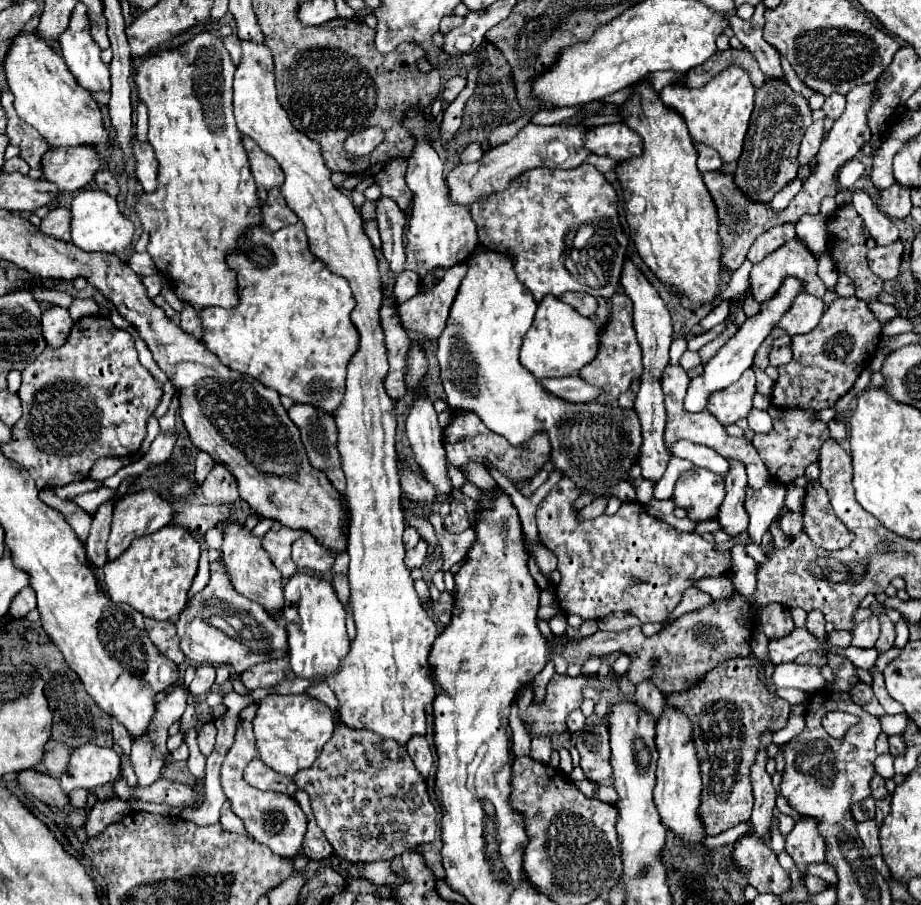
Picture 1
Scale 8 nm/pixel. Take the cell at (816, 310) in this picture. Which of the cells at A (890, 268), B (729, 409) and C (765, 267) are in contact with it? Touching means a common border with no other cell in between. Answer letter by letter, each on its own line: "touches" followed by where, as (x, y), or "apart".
A: apart
B: apart
C: touches (811, 294)

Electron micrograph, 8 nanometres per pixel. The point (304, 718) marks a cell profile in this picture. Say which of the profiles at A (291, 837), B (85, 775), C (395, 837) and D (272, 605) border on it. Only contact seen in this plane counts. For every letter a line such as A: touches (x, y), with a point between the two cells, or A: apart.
A: touches (253, 731)
B: apart
C: touches (319, 753)
D: apart

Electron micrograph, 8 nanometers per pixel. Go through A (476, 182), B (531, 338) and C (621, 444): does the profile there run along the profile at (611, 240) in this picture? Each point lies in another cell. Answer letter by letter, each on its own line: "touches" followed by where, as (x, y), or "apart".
A: touches (522, 174)
B: touches (547, 295)
C: touches (513, 268)

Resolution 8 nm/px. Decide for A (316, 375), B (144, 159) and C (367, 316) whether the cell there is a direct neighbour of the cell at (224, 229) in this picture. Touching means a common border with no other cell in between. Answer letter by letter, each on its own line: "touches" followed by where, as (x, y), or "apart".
A: touches (231, 270)
B: touches (157, 169)
C: touches (232, 104)

